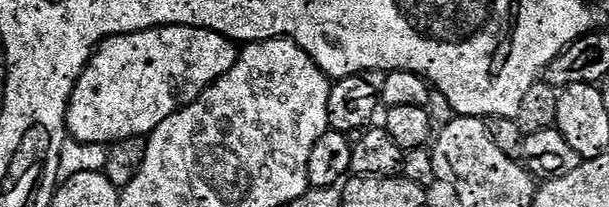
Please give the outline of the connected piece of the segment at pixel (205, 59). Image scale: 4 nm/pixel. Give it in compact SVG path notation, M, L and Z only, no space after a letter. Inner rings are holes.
M173 24L167 28L149 28L127 36L111 36L98 45L89 63L78 72L74 93L66 106L65 131L71 141L109 146L133 136L149 137L150 133L173 112L190 104L209 84L220 79L234 65L239 54L235 41L207 28Z

